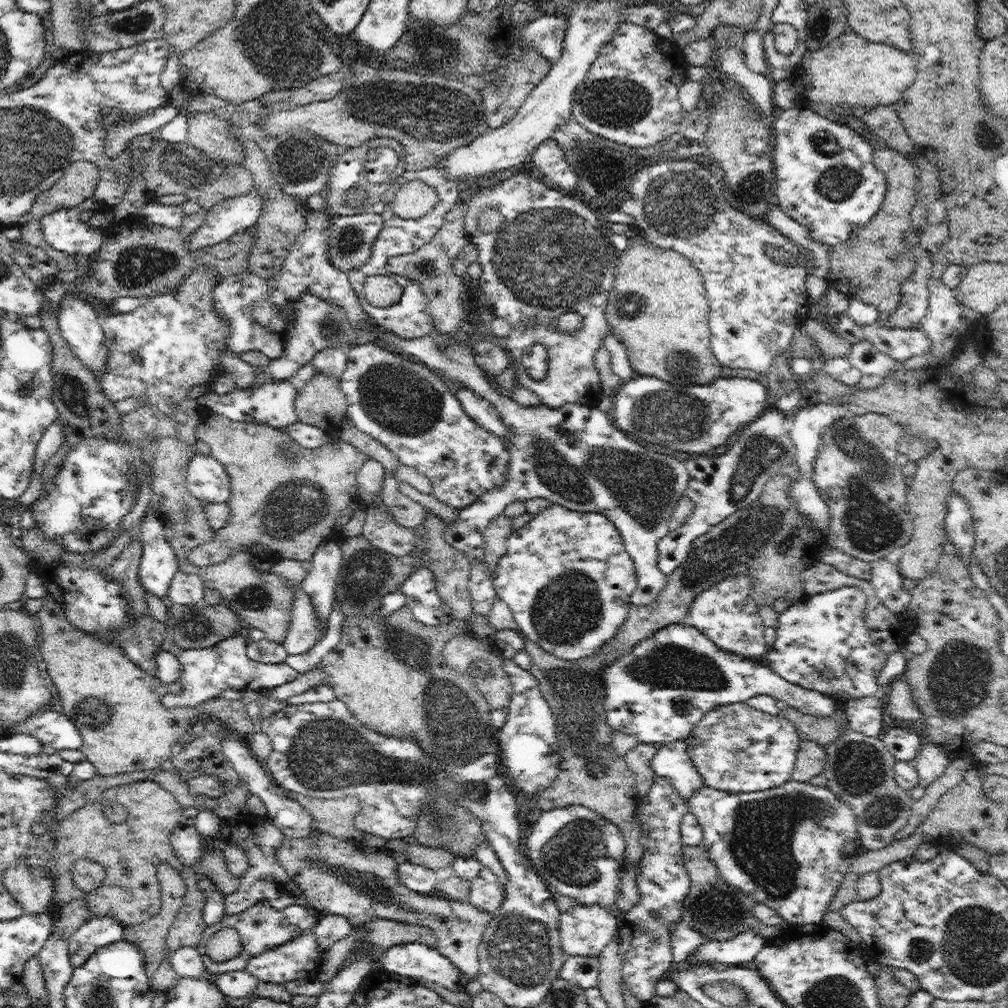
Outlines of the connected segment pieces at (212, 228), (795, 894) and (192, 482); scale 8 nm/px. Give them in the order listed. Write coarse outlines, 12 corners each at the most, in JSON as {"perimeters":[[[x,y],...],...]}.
{"perimeters":[[[252,188],[204,212],[191,252],[254,228],[263,198]],[[706,785],[687,804],[722,878],[821,923],[862,854],[826,786]],[[195,453],[185,485],[206,503],[227,502],[229,474],[212,455]]]}

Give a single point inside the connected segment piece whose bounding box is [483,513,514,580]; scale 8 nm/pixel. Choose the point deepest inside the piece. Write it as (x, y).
(495, 536)

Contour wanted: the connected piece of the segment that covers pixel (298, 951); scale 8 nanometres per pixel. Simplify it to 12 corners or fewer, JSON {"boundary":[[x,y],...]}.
{"boundary":[[300,932],[248,961],[263,982],[314,980],[324,948]]}

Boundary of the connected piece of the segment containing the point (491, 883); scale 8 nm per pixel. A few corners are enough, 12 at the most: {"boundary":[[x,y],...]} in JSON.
{"boundary":[[486,867],[471,880],[469,902],[493,915],[505,885]]}

